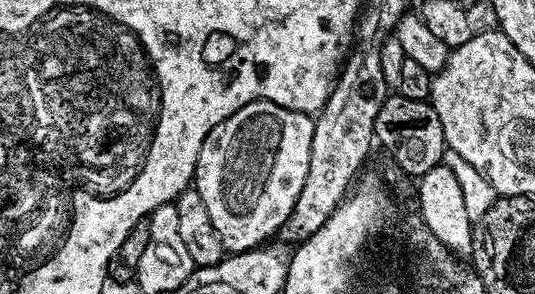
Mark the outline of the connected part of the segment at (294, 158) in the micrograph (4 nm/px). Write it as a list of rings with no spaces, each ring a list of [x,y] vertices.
[[[250,102],[205,136],[193,188],[205,200],[224,251],[240,254],[254,250],[262,247],[270,234],[282,231],[309,173],[314,126],[310,114],[272,102]]]

